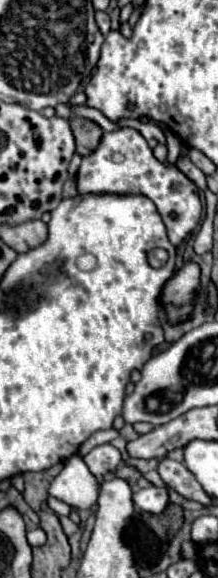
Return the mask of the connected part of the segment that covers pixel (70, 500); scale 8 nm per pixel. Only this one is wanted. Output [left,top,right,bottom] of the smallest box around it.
[49,456,99,508]

